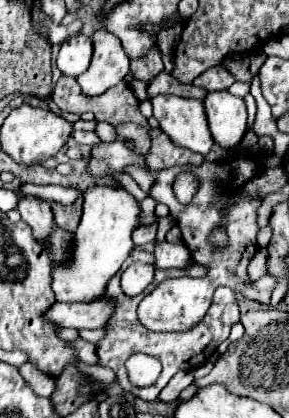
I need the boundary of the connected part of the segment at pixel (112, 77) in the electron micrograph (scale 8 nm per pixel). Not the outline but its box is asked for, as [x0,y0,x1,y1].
[77,29,129,97]

